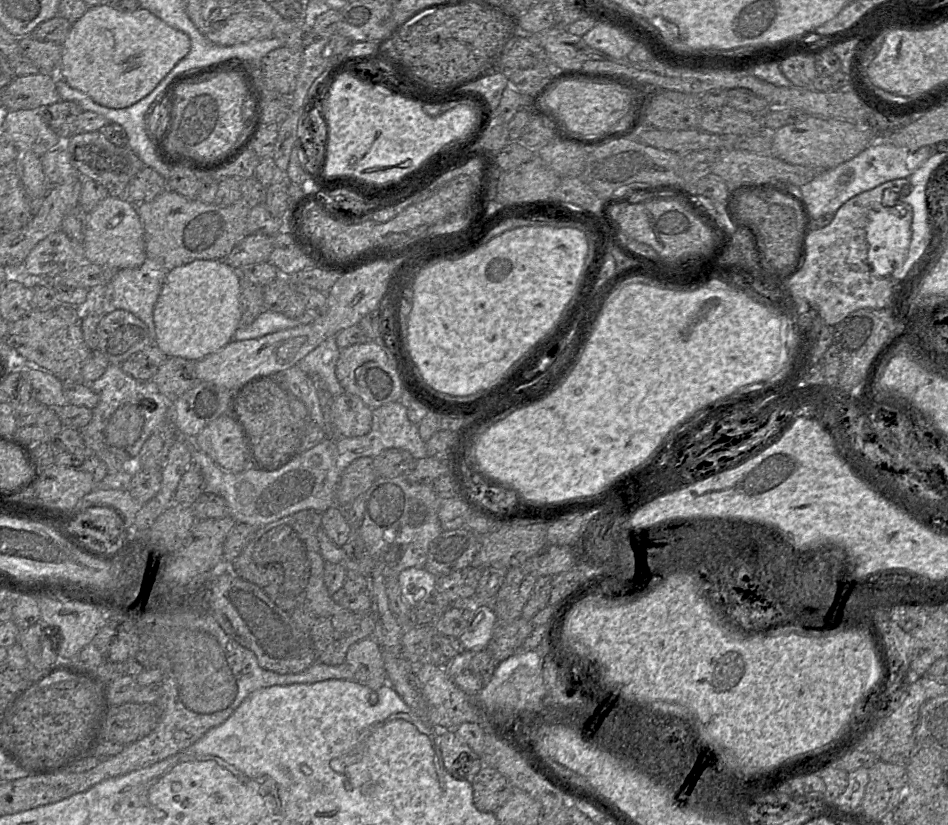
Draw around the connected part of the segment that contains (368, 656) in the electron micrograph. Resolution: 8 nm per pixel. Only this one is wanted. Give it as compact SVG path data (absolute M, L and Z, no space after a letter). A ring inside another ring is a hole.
M372 637L351 645L345 663L350 666L354 674L353 680L362 685L377 689L387 683L383 650Z

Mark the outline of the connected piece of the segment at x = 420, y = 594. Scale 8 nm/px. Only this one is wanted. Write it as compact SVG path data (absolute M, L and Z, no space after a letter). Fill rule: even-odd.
M411 567L400 572L397 580L403 599L412 608L432 597L437 577L425 568Z

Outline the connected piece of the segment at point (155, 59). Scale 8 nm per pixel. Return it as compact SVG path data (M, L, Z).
M101 3L88 7L85 14L72 23L61 46L57 76L97 104L123 109L151 93L189 53L191 41L186 33L172 28L144 8L119 12Z

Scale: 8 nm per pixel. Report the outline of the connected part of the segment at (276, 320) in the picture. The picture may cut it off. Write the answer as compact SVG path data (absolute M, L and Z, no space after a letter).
M264 311L248 327L239 327L233 339L250 340L298 325L308 324L320 315L318 312L304 312L297 318L289 318L282 313Z

